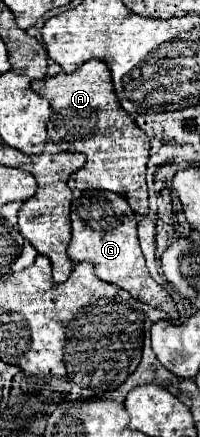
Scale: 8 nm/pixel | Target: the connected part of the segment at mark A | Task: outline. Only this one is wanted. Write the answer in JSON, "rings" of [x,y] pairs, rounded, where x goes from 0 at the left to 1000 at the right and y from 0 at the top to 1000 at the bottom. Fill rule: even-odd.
{"rings":[[[455,135],[365,167],[295,167],[155,185],[175,213],[225,222],[255,240],[235,304],[275,332],[325,346],[395,346],[435,355],[435,373],[345,405],[355,432],[535,432],[605,442],[685,492],[735,492],[735,423],[725,378],[745,364],[735,309],[675,286],[645,259],[605,245],[545,153]]]}

